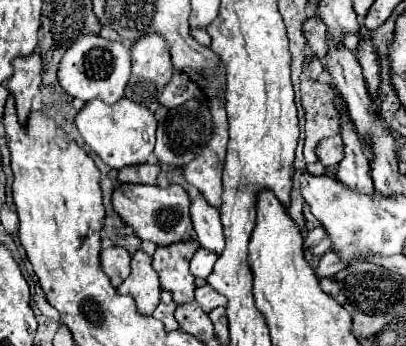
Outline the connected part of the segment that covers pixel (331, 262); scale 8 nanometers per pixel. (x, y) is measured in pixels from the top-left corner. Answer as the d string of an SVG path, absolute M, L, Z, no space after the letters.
M329 251L329 253L325 253L325 255L321 257L315 275L317 275L317 279L321 281L321 279L325 279L325 277L335 275L335 273L337 273L339 269L343 269L343 267L345 267L345 265L341 265L341 261L337 261L337 253Z

